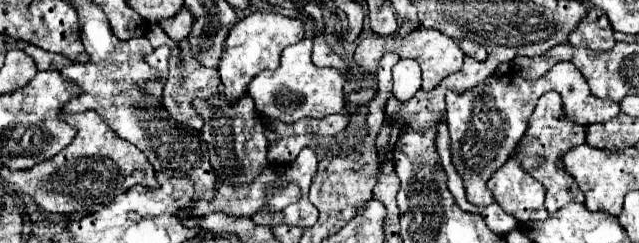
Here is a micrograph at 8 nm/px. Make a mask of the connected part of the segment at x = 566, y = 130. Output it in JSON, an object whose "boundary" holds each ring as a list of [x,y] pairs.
{"boundary":[[[545,93],[543,97],[539,97],[537,107],[535,107],[531,121],[529,121],[529,129],[519,143],[519,157],[523,161],[523,169],[529,171],[535,179],[539,179],[543,183],[543,187],[547,189],[545,209],[549,213],[557,211],[559,207],[563,207],[571,201],[575,201],[575,203],[585,201],[575,179],[569,173],[565,173],[563,169],[557,167],[557,161],[561,159],[561,155],[567,153],[569,149],[573,149],[579,143],[585,143],[585,127],[575,123],[575,121],[567,121],[567,117],[563,117],[561,97],[557,93]]]}

